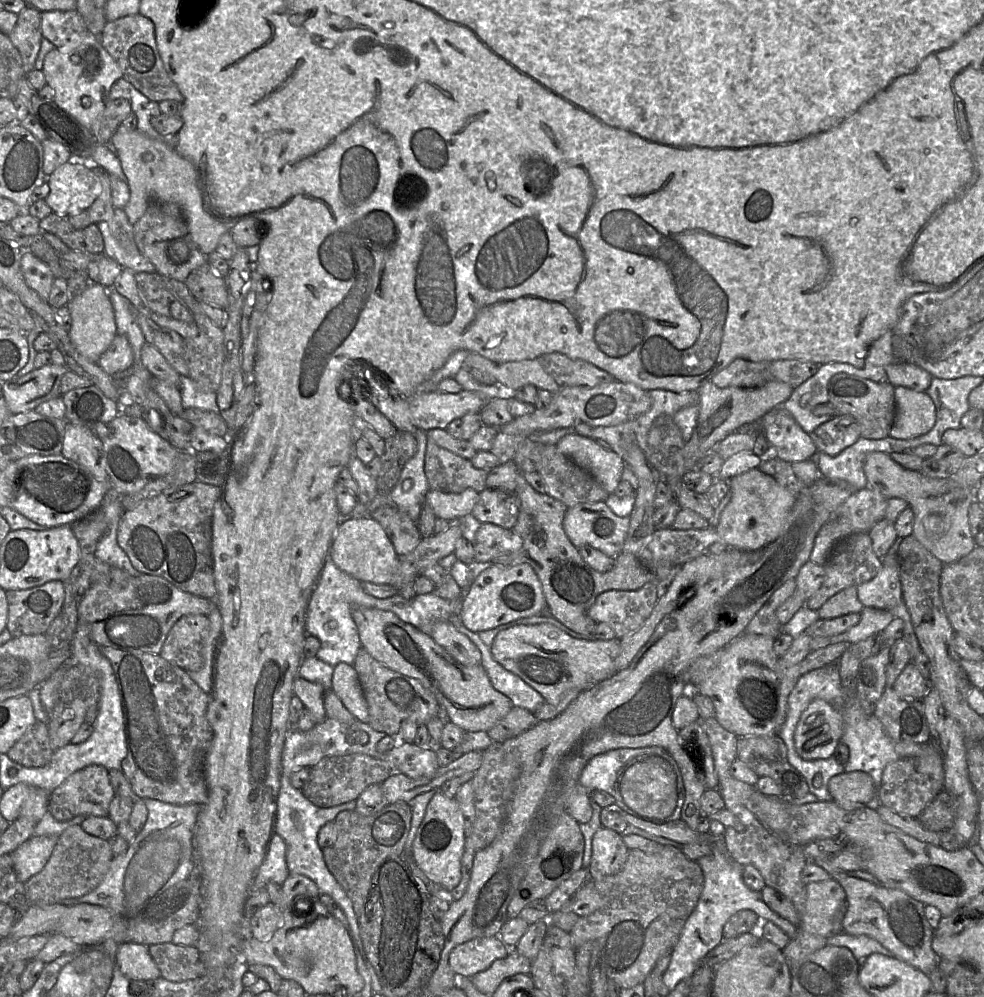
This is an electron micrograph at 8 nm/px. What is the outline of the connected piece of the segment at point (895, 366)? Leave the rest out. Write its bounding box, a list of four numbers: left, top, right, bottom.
[885,362,933,392]

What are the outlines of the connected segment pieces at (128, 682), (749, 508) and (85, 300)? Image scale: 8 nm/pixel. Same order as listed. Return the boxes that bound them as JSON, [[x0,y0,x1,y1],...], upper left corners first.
[[100,646,213,805],[715,467,796,550],[67,283,118,363]]

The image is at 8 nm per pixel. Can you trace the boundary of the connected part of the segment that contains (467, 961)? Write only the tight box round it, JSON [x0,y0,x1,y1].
[450,936,509,978]

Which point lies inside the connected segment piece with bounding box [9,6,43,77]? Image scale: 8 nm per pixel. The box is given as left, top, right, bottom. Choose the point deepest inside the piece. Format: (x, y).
(26, 36)

